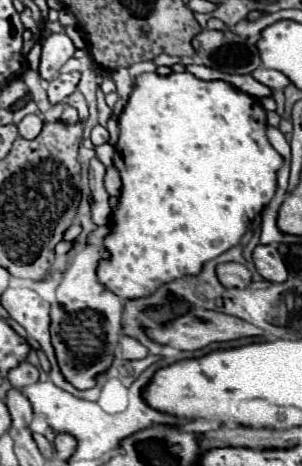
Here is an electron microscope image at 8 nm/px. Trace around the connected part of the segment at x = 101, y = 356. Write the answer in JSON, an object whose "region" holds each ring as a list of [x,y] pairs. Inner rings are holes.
{"region":[[[89,241],[79,249],[57,289],[57,303],[51,305],[51,341],[55,355],[61,373],[77,389],[95,385],[95,375],[109,367],[109,359],[115,357],[119,343],[123,301],[97,281],[97,265],[103,259],[109,259],[109,251],[101,241]]]}

